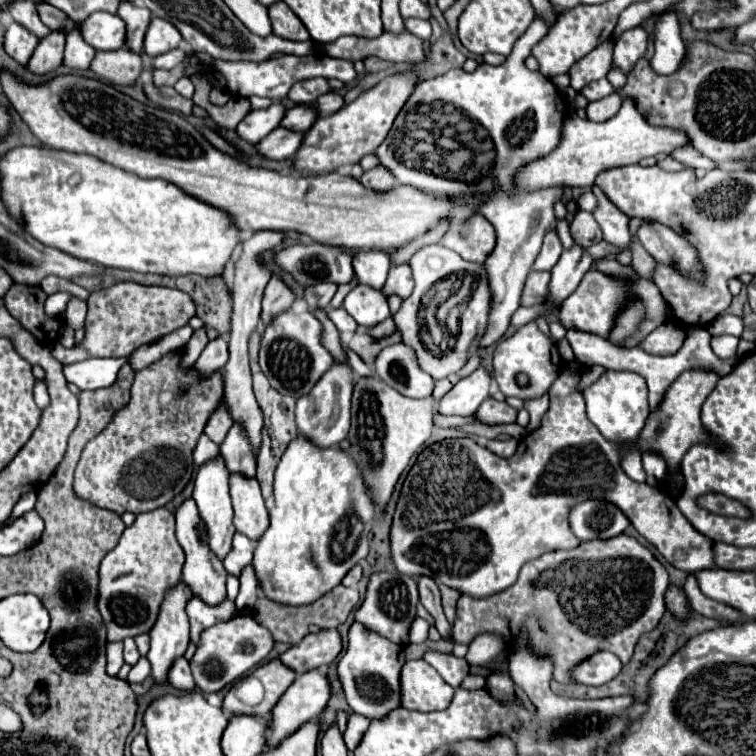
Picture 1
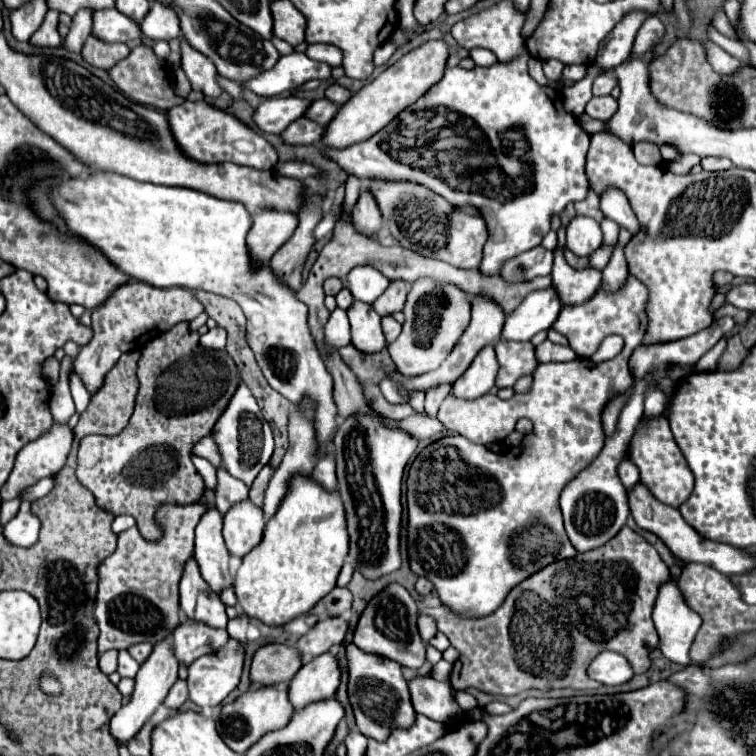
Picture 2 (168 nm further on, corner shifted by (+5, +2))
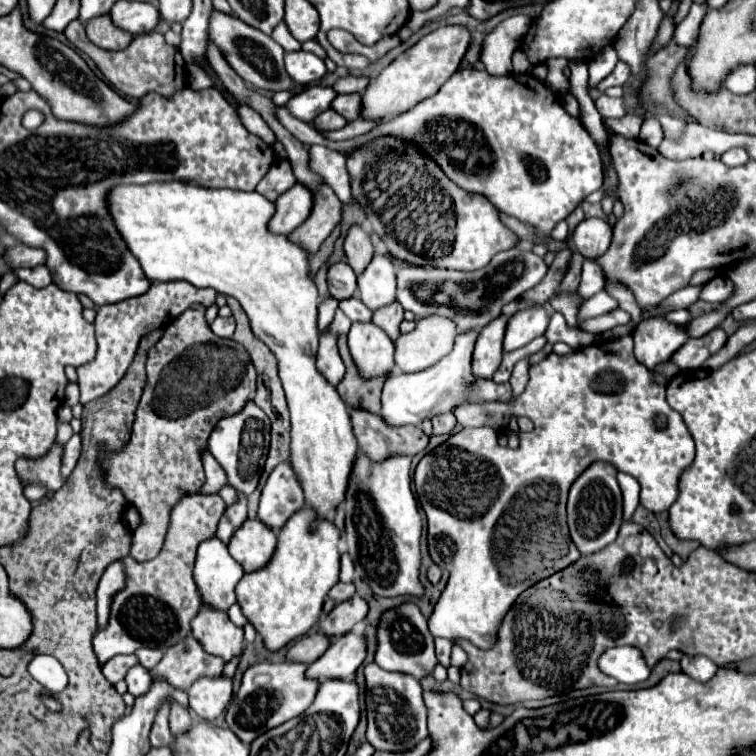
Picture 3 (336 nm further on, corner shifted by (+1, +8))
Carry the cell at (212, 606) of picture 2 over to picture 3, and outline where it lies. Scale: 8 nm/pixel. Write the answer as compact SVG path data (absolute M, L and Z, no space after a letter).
M203 604L197 618L193 618L191 628L193 638L197 638L203 650L211 656L223 658L225 664L243 654L243 630L237 628L227 614L209 610L209 606Z

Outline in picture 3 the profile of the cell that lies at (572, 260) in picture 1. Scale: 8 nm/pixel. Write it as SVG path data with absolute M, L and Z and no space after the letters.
M535 308L535 310L523 310L509 318L503 350L511 352L517 348L527 346L533 338L541 336L549 326L549 310L547 308Z

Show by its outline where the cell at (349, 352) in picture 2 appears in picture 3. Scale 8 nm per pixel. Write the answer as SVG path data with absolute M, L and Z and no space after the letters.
M343 334L337 336L337 346L339 346L339 354L347 366L347 374L345 374L343 382L337 386L339 396L343 398L343 402L349 408L361 408L361 410L377 414L381 408L381 386L383 386L385 378L375 378L373 382L363 382L363 378L357 374L357 370L353 370L353 362L351 362L349 350L347 350L347 336Z

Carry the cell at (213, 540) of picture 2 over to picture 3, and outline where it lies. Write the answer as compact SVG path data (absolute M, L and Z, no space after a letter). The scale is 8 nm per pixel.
M219 538L201 542L193 580L201 592L201 600L219 612L227 612L235 602L235 586L243 578L243 568L231 558L227 546Z

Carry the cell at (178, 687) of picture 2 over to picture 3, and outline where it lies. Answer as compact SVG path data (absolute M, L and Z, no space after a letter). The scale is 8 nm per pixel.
M173 702L169 724L171 724L171 734L173 736L181 736L181 734L187 734L191 730L191 718L189 718L187 710L181 708L177 702Z

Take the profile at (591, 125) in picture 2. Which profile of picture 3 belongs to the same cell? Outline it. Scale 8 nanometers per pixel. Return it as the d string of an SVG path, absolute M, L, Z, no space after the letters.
M625 114L623 118L613 118L613 120L605 120L605 124L617 132L619 136L625 136L625 138L637 138L639 136L639 130L641 130L641 124L643 124L643 118L635 116L635 114Z

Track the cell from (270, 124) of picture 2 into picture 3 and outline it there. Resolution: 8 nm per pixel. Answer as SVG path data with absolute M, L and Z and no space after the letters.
M309 86L305 88L305 92L291 98L287 102L287 108L295 118L303 122L313 122L323 110L331 108L335 96L337 92L329 86Z

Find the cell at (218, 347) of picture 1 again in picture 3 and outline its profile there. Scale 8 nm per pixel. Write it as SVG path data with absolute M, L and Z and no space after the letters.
M217 316L213 320L213 324L211 324L211 330L217 336L221 336L221 338L229 338L235 332L235 320L233 318L221 318L221 316Z

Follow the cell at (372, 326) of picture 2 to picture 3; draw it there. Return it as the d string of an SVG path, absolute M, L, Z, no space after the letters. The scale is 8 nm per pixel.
M355 322L347 338L353 364L361 378L365 380L381 376L387 378L395 372L395 360L393 360L395 348L383 330L377 330L377 326L373 326L371 322L367 324Z

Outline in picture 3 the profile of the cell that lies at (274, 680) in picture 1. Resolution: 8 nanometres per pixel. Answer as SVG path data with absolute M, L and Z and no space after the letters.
M313 630L309 636L299 638L291 650L289 650L289 658L293 662L305 662L305 664L313 664L327 648L329 648L329 636L321 634L321 630Z

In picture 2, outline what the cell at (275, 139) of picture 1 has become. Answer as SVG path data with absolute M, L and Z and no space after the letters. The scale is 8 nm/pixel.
M299 118L299 120L295 120L293 124L289 124L289 126L285 128L285 132L281 132L281 138L283 138L285 144L291 144L291 146L319 144L321 132L323 132L323 126L313 124L313 122L307 120L307 118Z

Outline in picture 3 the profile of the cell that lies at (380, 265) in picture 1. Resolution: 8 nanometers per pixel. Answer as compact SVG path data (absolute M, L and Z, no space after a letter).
M381 252L373 254L371 264L367 266L365 274L361 274L361 278L357 278L357 284L359 284L357 296L371 310L385 308L397 300L397 296L395 296L395 266Z

